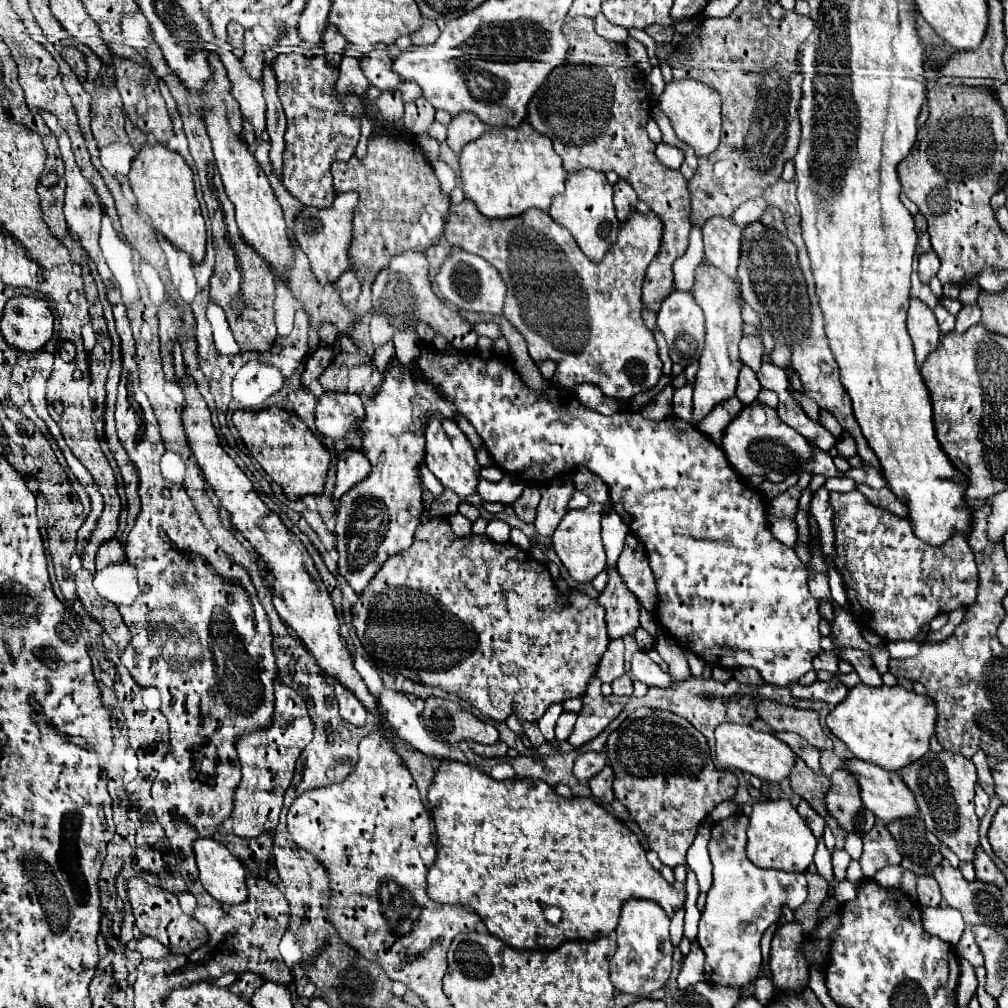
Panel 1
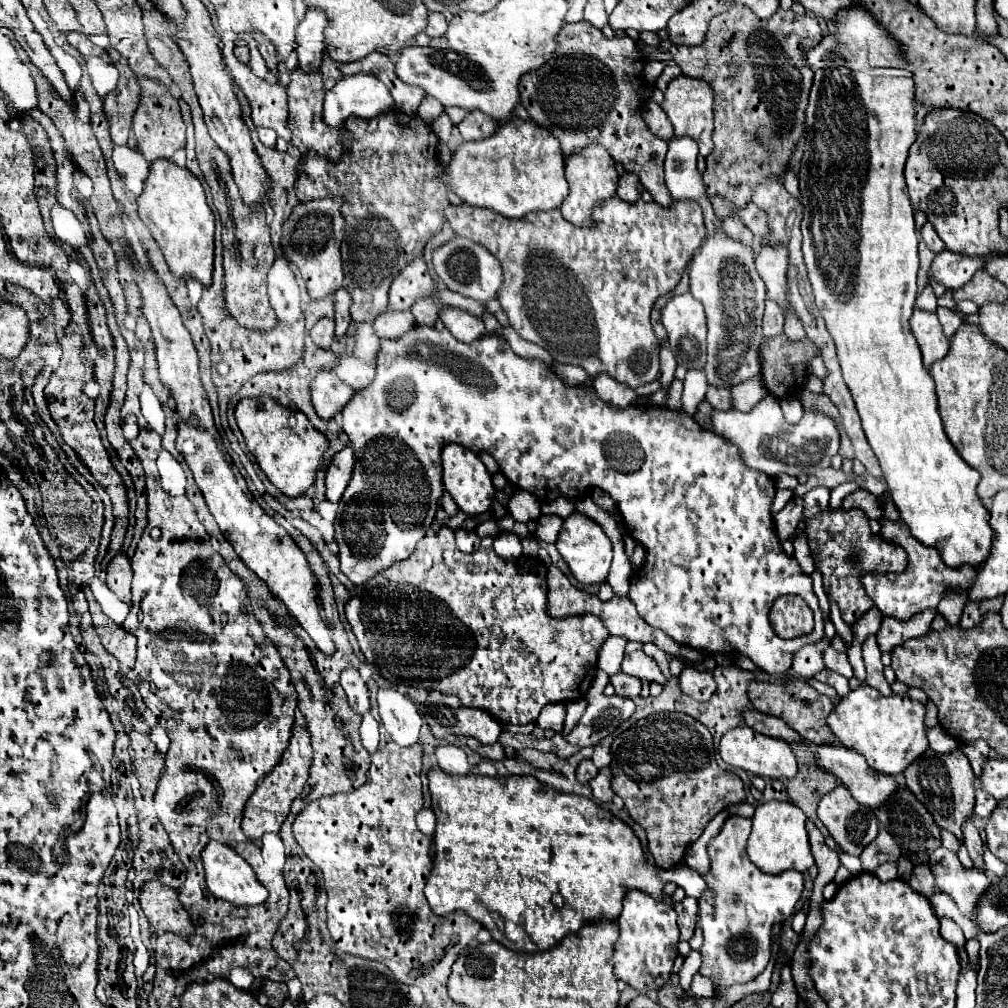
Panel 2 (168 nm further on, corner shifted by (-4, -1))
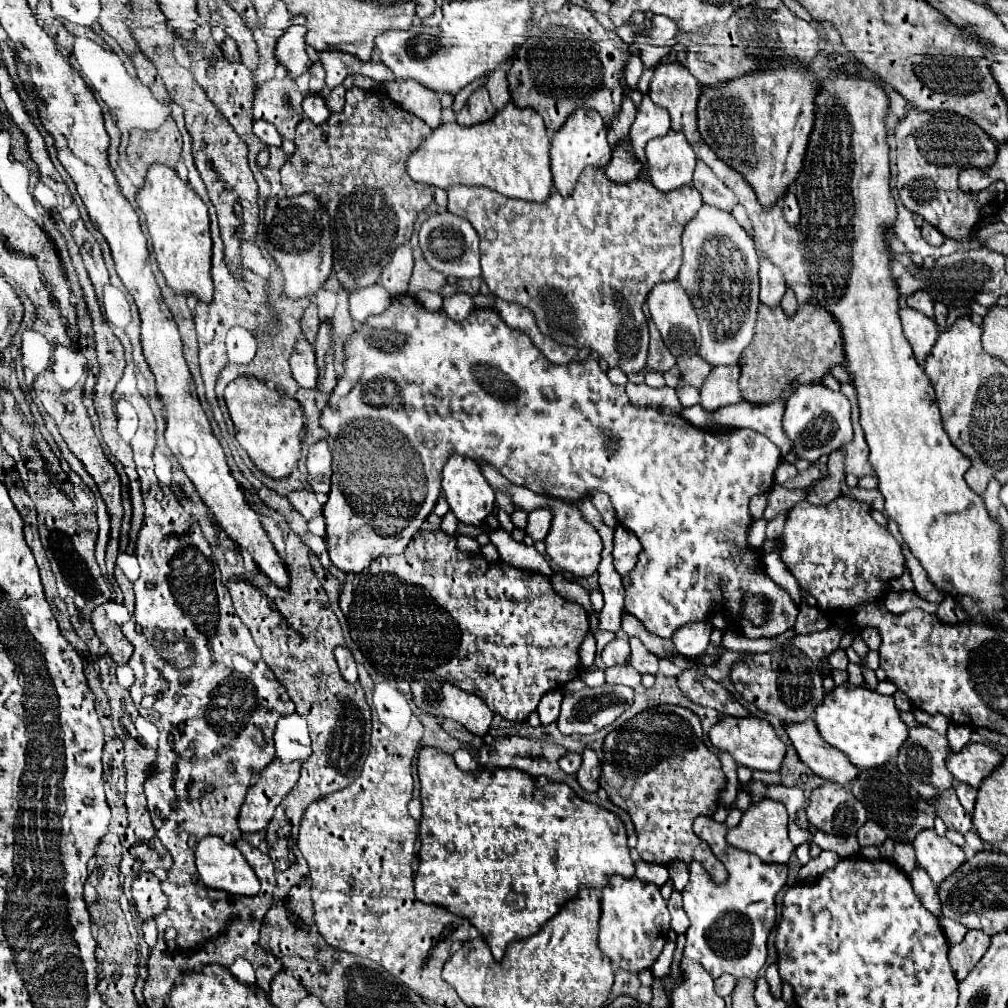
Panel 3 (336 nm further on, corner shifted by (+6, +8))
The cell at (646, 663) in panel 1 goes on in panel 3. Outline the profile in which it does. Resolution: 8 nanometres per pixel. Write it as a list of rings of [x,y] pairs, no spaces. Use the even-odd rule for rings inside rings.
[[[624,639],[610,641],[602,651],[602,661],[606,667],[614,665],[628,665],[630,663],[630,645]]]

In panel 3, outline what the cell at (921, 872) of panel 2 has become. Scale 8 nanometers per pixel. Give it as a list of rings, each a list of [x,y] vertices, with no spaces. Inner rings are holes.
[[[896,843],[892,861],[894,861],[906,875],[910,875],[910,873],[916,869],[916,855],[914,855],[914,851],[912,851],[912,845],[910,845],[910,843]]]

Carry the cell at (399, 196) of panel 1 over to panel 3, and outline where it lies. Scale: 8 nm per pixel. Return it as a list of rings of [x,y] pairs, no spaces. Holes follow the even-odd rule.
[[[352,87],[346,91],[344,109],[324,125],[314,125],[302,119],[296,127],[296,151],[280,169],[282,187],[286,197],[312,193],[324,211],[330,215],[332,223],[332,247],[334,247],[334,271],[340,285],[352,293],[356,289],[378,283],[384,267],[390,261],[390,253],[396,247],[410,241],[414,231],[414,221],[420,211],[424,211],[435,200],[440,210],[447,207],[447,193],[436,188],[434,197],[424,183],[416,183],[408,177],[406,159],[420,147],[420,119],[404,111],[386,93],[364,91]]]

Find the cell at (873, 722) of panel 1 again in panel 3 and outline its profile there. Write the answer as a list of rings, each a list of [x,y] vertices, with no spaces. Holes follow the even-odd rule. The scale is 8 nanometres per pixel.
[[[850,683],[834,687],[824,695],[824,701],[816,707],[814,721],[822,739],[846,753],[850,763],[858,769],[880,767],[896,759],[898,749],[908,739],[908,725],[902,721],[900,711],[894,705],[894,697]]]

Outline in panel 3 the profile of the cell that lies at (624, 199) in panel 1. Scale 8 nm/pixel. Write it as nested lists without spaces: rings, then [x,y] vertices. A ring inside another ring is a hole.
[[[614,147],[612,151],[612,159],[608,163],[608,167],[604,169],[606,177],[612,179],[614,183],[628,183],[638,179],[642,171],[642,163],[636,159],[636,155],[628,155],[628,151],[620,151],[618,147]]]

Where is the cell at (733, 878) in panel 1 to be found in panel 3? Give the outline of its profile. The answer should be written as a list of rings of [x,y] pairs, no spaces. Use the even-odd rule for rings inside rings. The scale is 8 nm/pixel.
[[[696,817],[694,829],[696,835],[704,839],[714,855],[724,863],[728,881],[716,885],[712,875],[700,863],[690,863],[690,881],[682,891],[684,911],[690,917],[684,957],[700,961],[714,979],[722,973],[730,973],[736,979],[744,977],[756,981],[760,977],[760,969],[766,963],[766,937],[776,919],[774,899],[786,885],[788,865],[760,863],[756,855],[738,851],[726,841],[726,823],[718,823],[712,817]]]

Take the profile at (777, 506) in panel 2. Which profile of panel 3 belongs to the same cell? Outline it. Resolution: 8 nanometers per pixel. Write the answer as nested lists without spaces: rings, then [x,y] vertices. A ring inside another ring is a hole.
[[[766,493],[762,495],[756,495],[750,499],[750,511],[752,511],[752,517],[754,519],[760,519],[766,511],[766,505],[768,505],[768,499],[766,499]]]

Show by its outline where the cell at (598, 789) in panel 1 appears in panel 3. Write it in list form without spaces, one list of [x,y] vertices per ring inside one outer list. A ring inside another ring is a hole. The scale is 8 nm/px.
[[[586,749],[582,753],[584,761],[582,767],[576,773],[578,783],[586,789],[586,791],[598,791],[598,779],[600,779],[600,759],[596,757],[596,753],[592,749]]]

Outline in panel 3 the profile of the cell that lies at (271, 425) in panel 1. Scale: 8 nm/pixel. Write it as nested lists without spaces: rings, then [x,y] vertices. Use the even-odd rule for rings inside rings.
[[[252,377],[234,379],[224,391],[224,401],[234,421],[236,439],[240,447],[250,455],[252,463],[272,479],[288,477],[300,459],[300,433],[306,427],[302,405],[288,395],[272,391],[260,379]]]

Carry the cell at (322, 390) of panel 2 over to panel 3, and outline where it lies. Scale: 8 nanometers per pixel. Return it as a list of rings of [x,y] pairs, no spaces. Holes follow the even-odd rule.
[[[300,339],[294,347],[292,359],[290,359],[292,375],[298,381],[300,387],[304,389],[316,389],[318,387],[318,367],[316,367],[316,355],[314,347],[306,341]]]

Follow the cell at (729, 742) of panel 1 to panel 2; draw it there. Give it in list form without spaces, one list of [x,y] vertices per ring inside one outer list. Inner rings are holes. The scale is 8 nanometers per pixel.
[[[738,726],[726,732],[720,740],[720,756],[728,766],[734,768],[744,768],[752,774],[758,774],[762,778],[772,778],[772,780],[782,780],[782,778],[794,778],[798,768],[796,768],[796,756],[790,748],[788,742],[770,738],[766,734],[760,734],[748,726]]]

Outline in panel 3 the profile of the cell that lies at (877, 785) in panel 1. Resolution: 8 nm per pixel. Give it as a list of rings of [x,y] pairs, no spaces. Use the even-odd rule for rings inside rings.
[[[812,719],[804,723],[788,723],[786,733],[800,761],[808,765],[818,777],[848,787],[860,775],[860,771],[848,761],[842,751],[822,739]]]

